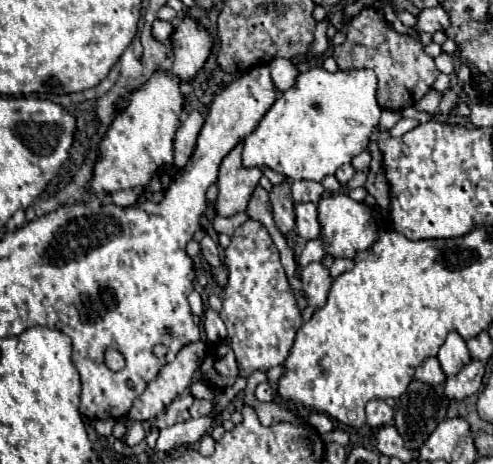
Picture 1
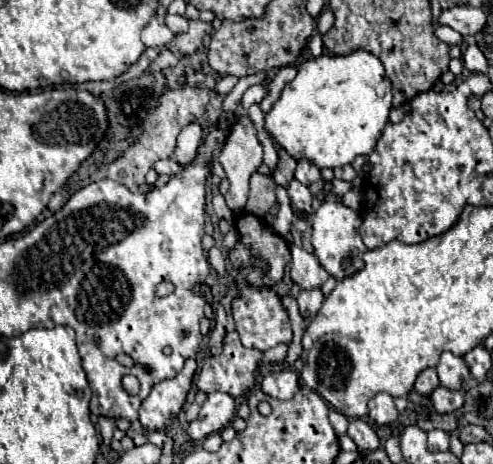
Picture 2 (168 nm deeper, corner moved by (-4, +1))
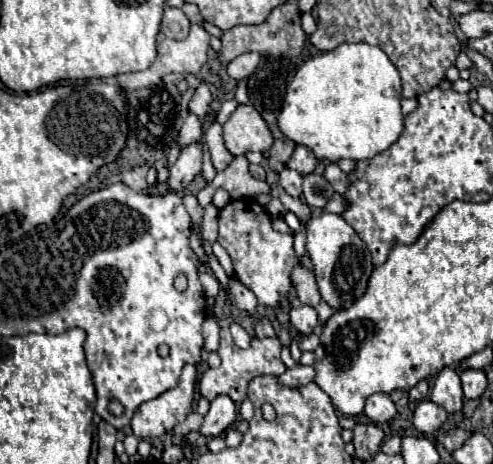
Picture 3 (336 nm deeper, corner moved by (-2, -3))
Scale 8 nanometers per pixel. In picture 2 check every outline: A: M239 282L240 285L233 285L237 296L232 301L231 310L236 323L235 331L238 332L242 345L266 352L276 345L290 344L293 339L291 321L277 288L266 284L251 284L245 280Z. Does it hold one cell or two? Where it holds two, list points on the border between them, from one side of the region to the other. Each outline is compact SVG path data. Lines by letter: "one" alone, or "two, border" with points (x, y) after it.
A: one

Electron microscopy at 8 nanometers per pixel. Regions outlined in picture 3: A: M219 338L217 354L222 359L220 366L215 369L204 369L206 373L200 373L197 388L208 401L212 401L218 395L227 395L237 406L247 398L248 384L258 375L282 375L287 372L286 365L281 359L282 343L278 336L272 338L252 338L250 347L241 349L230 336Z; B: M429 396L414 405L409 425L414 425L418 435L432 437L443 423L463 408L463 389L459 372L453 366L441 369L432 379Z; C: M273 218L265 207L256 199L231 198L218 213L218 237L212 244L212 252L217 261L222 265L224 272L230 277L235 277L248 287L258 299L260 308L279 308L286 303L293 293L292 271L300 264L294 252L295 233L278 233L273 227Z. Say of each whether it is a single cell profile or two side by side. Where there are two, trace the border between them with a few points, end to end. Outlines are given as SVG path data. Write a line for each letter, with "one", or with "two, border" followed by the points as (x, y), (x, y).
A: one
B: two, border (428, 396), (439, 405), (451, 414)
C: two, border (217, 240), (230, 257), (234, 276)

